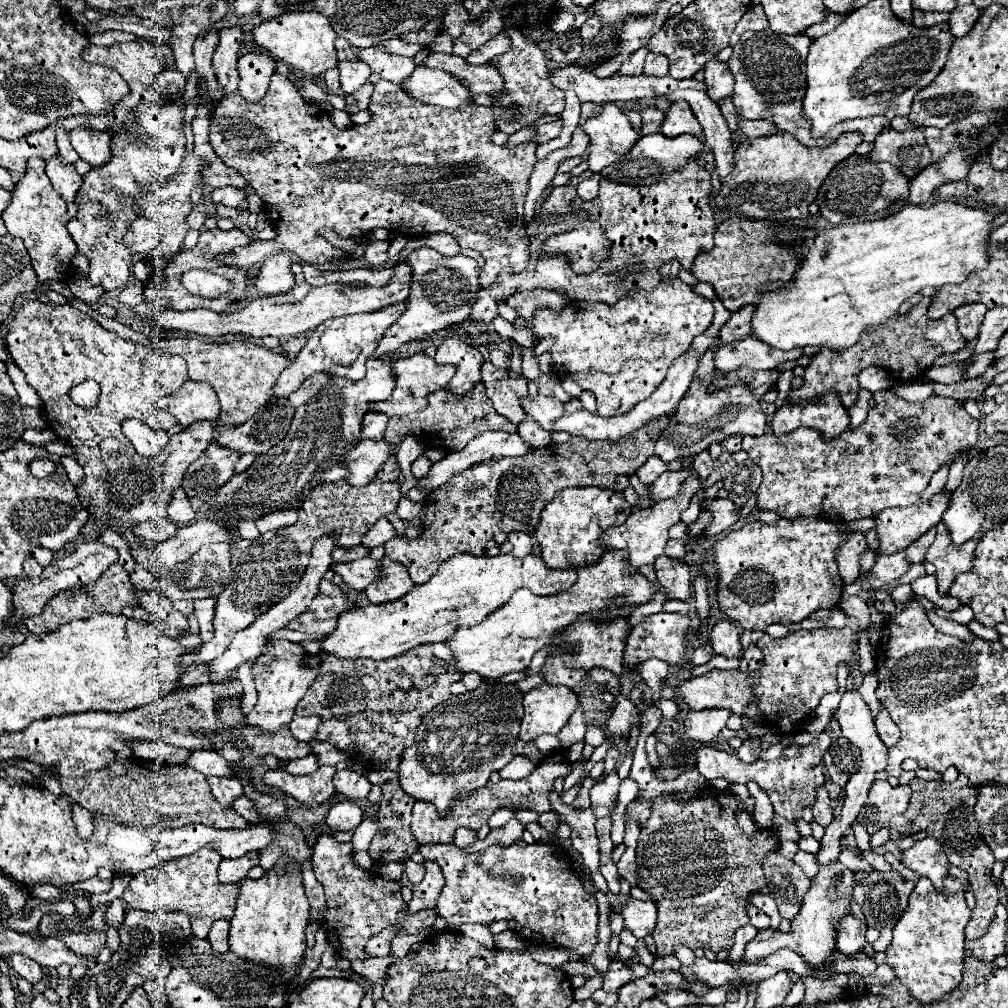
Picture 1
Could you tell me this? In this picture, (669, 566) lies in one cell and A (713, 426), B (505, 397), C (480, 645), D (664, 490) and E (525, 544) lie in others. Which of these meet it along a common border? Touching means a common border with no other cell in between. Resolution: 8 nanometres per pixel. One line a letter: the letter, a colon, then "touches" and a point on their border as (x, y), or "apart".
A: apart
B: apart
C: touches (663, 587)
D: apart
E: apart

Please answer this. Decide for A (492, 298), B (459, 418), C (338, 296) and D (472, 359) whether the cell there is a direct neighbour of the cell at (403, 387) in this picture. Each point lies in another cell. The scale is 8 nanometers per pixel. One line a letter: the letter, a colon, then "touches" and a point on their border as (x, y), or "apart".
A: apart
B: touches (418, 411)
C: apart
D: touches (447, 363)

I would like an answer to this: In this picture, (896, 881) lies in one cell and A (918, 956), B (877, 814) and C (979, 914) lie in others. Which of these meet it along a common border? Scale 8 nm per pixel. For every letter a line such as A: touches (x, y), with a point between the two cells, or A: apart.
A: touches (906, 906)
B: apart
C: apart

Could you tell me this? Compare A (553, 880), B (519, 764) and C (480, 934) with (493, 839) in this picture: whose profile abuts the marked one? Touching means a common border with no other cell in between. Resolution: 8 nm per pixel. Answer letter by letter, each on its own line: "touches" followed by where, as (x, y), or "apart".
A: touches (490, 846)
B: apart
C: apart

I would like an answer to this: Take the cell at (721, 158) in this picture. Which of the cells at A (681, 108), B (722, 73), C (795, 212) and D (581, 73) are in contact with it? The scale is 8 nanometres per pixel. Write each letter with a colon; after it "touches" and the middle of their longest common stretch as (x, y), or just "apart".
A: touches (693, 114)
B: touches (710, 97)
C: touches (734, 164)
D: touches (685, 88)

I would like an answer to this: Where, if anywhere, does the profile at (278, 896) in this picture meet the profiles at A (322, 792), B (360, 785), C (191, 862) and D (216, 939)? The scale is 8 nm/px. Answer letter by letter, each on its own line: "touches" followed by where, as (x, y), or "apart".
A: apart
B: apart
C: touches (236, 901)
D: touches (228, 935)

